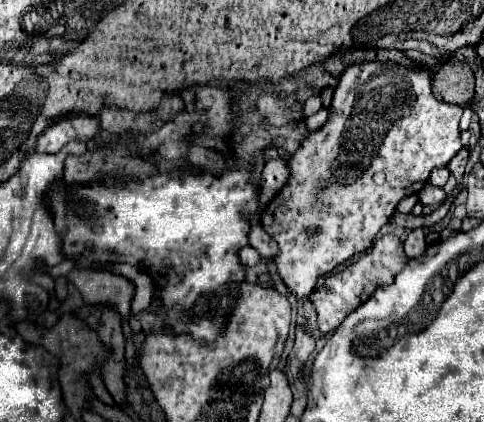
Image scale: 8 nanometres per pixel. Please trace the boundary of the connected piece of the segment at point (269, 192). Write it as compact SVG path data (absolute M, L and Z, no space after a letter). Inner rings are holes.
M275 159L275 161L269 161L265 167L263 167L263 173L261 173L261 191L259 191L259 203L261 207L267 205L277 193L279 189L283 187L283 183L289 179L289 171L287 171L287 165L283 159Z

